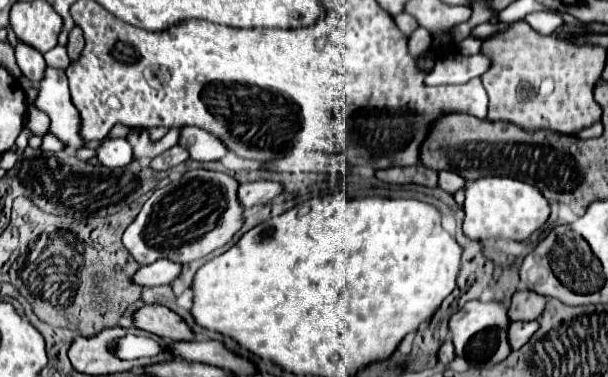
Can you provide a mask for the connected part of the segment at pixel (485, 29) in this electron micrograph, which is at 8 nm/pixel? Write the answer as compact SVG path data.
M490 22L482 23L474 27L471 31L471 35L478 37L480 39L485 39L489 37L494 32L499 32L508 28L509 24L507 23L495 23L491 24Z

